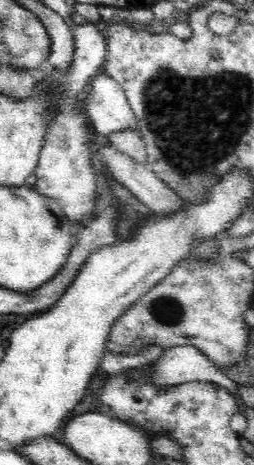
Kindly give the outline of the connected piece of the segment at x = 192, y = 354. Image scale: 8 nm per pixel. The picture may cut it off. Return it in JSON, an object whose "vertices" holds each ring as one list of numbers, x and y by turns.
{"vertices":[[192,346,166,349,152,366,152,381,159,388,190,382,206,381,235,388,235,383,220,371,206,354]]}

